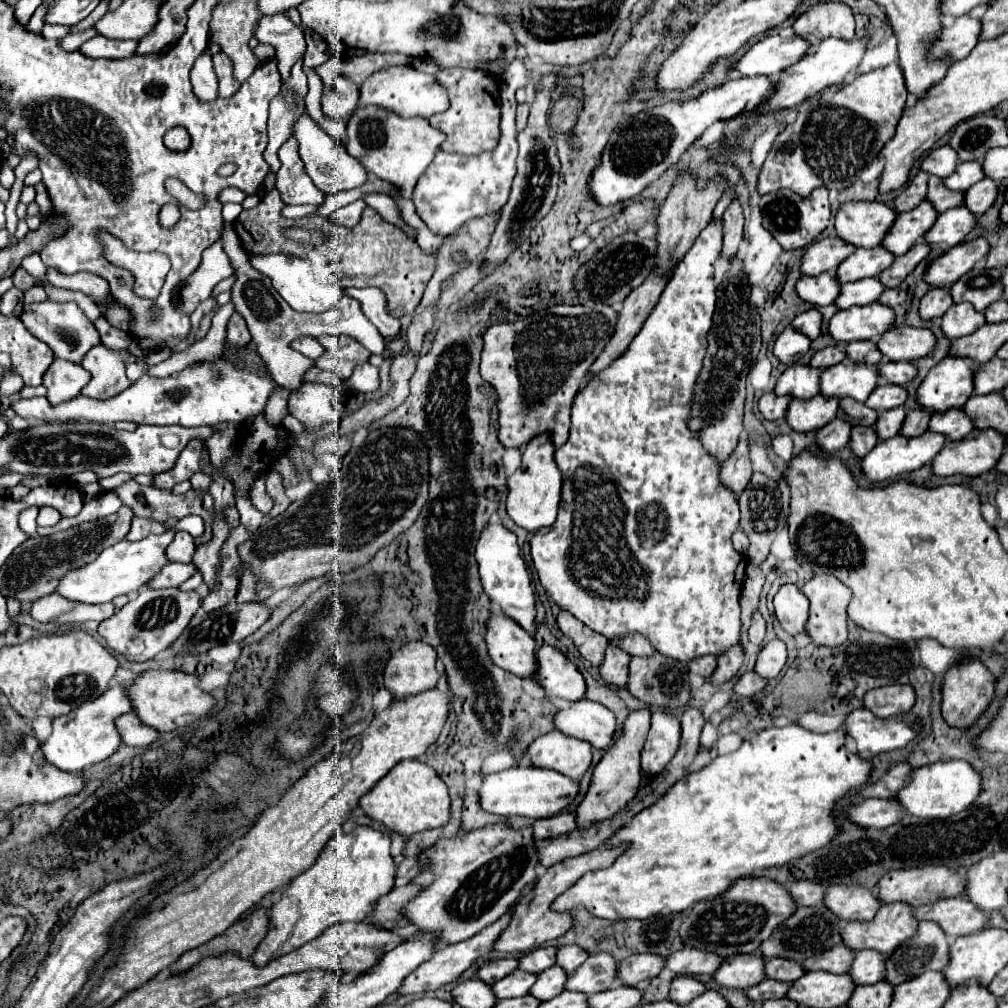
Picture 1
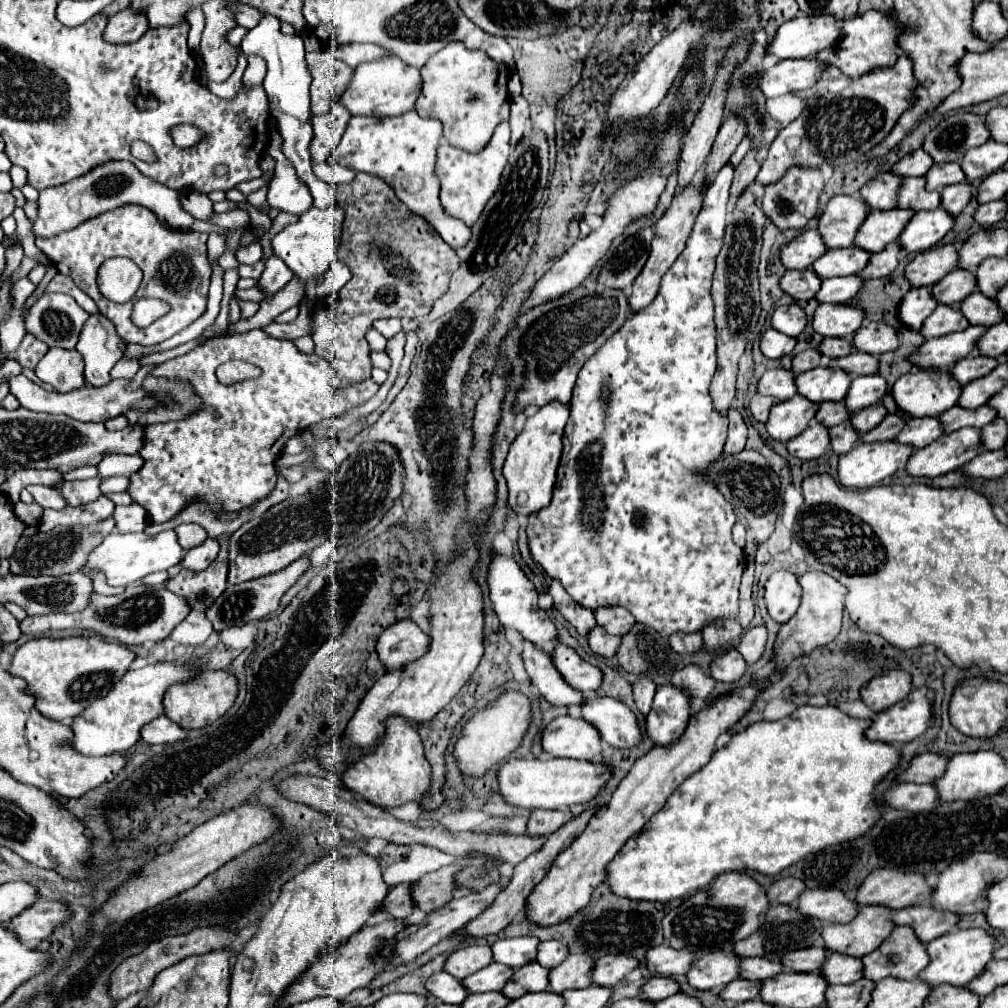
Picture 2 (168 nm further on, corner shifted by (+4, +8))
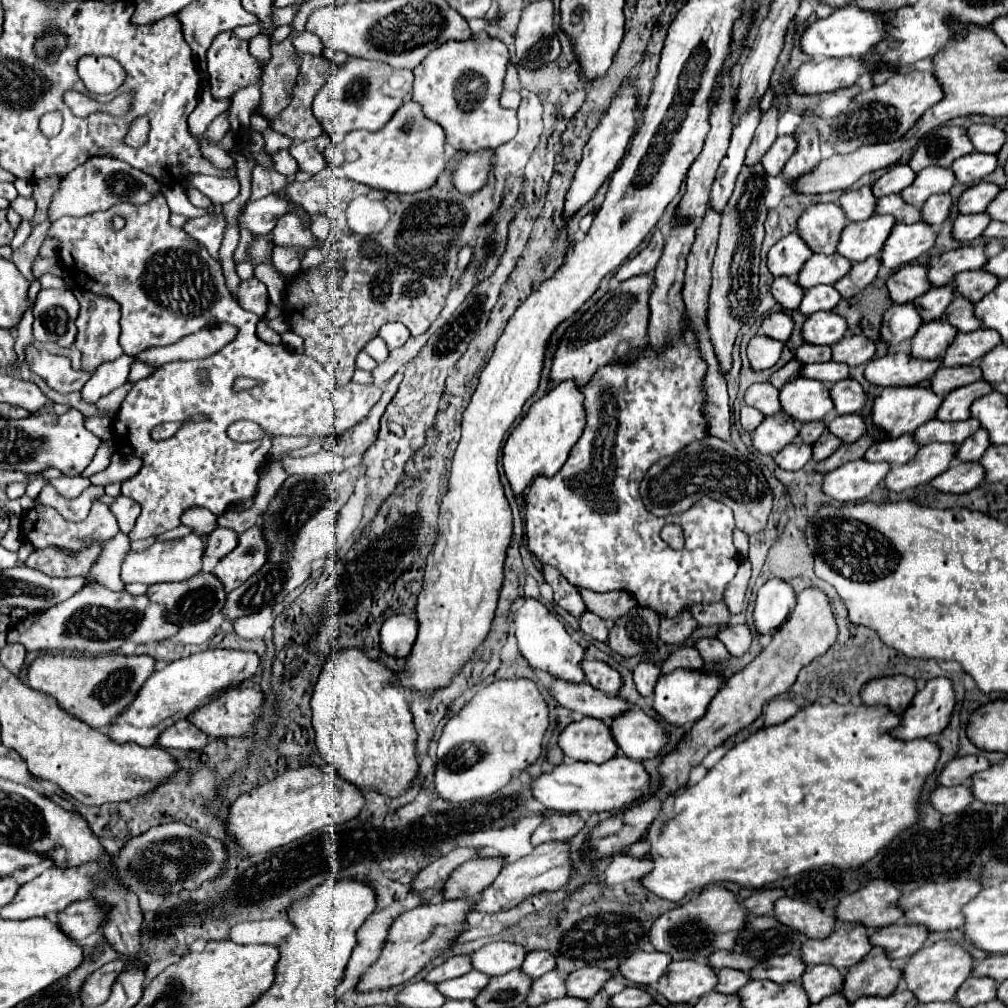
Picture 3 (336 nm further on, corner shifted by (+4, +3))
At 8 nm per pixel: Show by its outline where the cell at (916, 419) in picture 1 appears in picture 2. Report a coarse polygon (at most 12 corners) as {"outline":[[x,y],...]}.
{"outline":[[888,414],[860,442],[886,442],[902,430],[904,422]]}

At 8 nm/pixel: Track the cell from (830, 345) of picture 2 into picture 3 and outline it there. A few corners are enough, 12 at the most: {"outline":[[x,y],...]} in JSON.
{"outline":[[804,343],[796,349],[800,363],[824,363],[832,359],[830,345]]}

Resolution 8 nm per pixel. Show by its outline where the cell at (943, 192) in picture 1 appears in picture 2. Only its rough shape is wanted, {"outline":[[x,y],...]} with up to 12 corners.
{"outline":[[904,178],[898,208],[936,210],[940,192],[928,192],[924,178]]}

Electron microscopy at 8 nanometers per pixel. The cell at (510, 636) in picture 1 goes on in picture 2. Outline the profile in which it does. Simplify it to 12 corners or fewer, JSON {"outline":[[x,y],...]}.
{"outline":[[524,642],[524,664],[532,684],[556,706],[582,704],[552,660]]}

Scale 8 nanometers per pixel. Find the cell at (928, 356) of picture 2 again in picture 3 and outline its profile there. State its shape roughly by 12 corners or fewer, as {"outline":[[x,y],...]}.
{"outline":[[908,353],[872,359],[864,375],[878,387],[906,387],[930,379],[942,357]]}

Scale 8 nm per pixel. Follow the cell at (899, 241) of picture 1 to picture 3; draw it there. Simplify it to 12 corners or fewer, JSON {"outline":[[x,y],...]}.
{"outline":[[892,215],[848,223],[838,253],[854,263],[880,255]]}

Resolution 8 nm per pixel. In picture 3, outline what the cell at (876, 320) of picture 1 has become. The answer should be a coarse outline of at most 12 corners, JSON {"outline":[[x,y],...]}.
{"outline":[[818,311],[806,319],[806,343],[838,343],[848,323],[834,311]]}

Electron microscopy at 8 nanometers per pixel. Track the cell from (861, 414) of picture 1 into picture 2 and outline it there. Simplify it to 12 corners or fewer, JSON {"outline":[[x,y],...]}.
{"outline":[[844,402],[818,406],[816,422],[826,428],[848,420]]}

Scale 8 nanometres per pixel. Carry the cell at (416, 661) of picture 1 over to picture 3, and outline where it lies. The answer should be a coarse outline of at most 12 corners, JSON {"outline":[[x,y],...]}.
{"outline":[[392,615],[380,629],[380,649],[404,659],[418,621]]}

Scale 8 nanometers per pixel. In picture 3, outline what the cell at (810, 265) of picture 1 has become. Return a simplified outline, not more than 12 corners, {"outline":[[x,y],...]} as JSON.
{"outline":[[798,233],[768,251],[774,277],[794,281],[810,257]]}

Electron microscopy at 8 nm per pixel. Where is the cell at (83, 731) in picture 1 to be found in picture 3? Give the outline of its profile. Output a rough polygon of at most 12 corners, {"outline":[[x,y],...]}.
{"outline":[[208,649],[154,671],[106,735],[158,735],[242,679],[258,655]]}

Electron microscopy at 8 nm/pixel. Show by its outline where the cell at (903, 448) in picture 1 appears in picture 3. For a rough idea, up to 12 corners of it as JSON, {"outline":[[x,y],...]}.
{"outline":[[848,461],[822,489],[840,503],[860,501],[884,481],[890,463]]}

